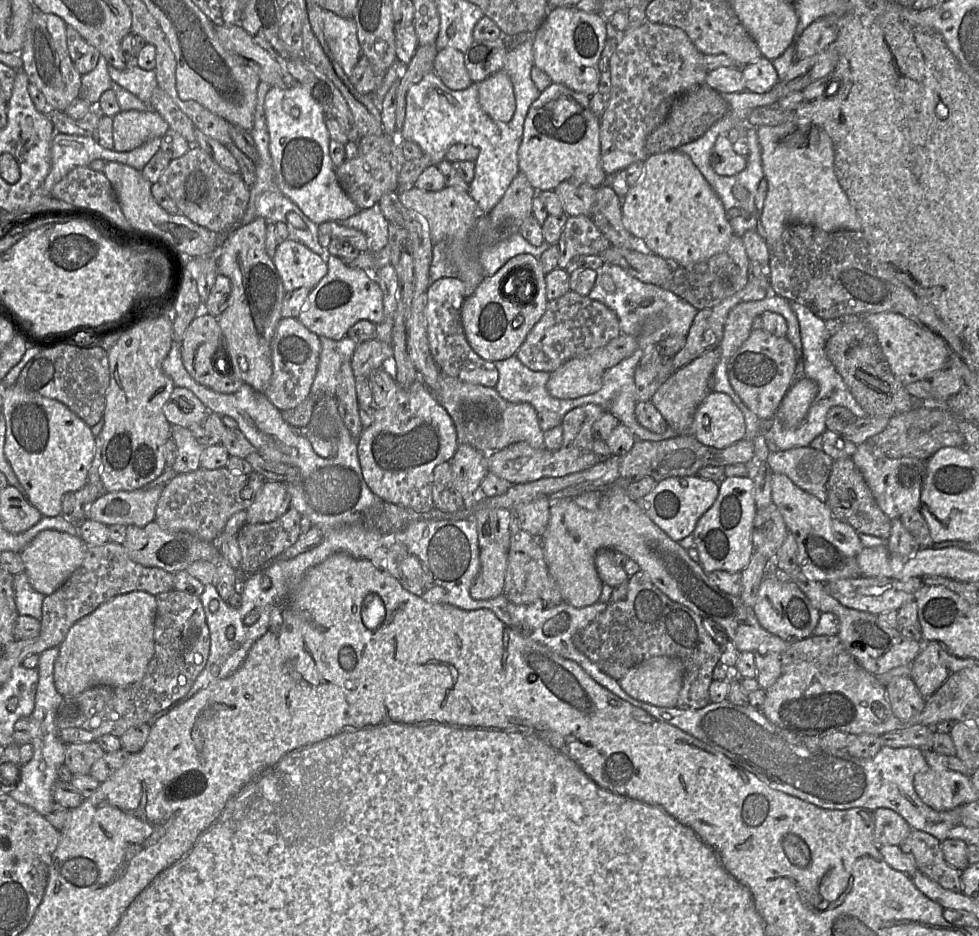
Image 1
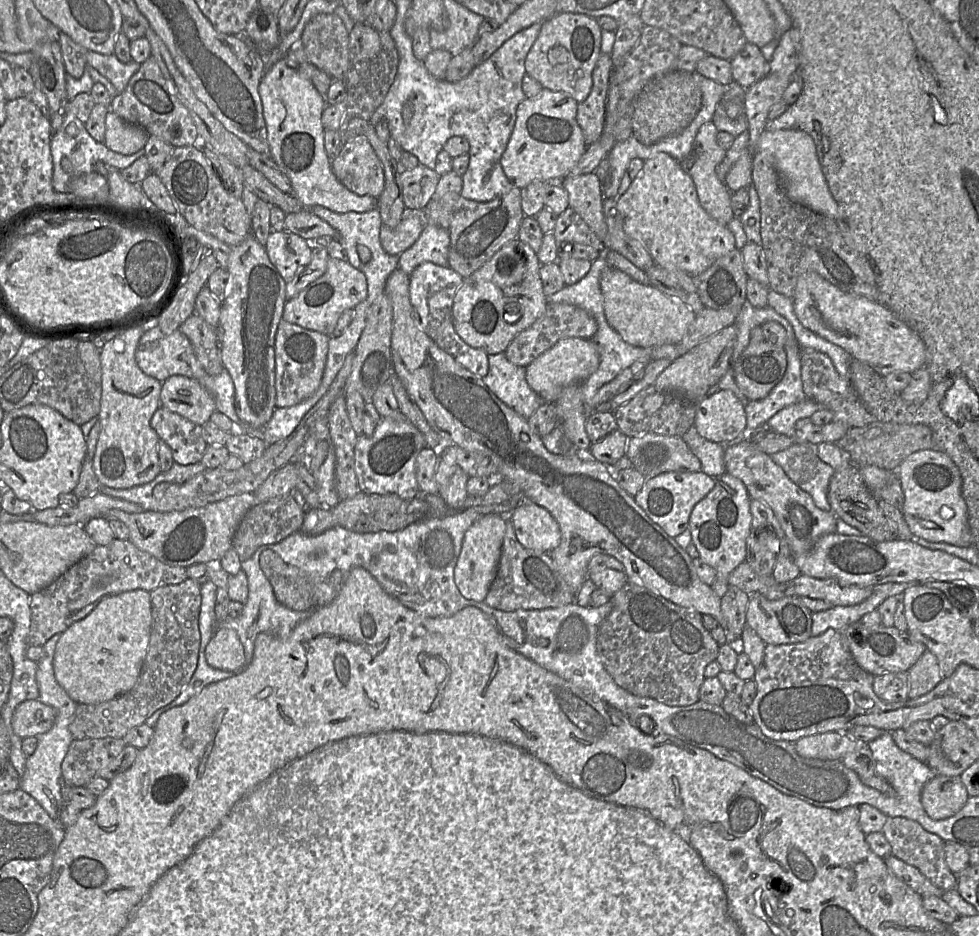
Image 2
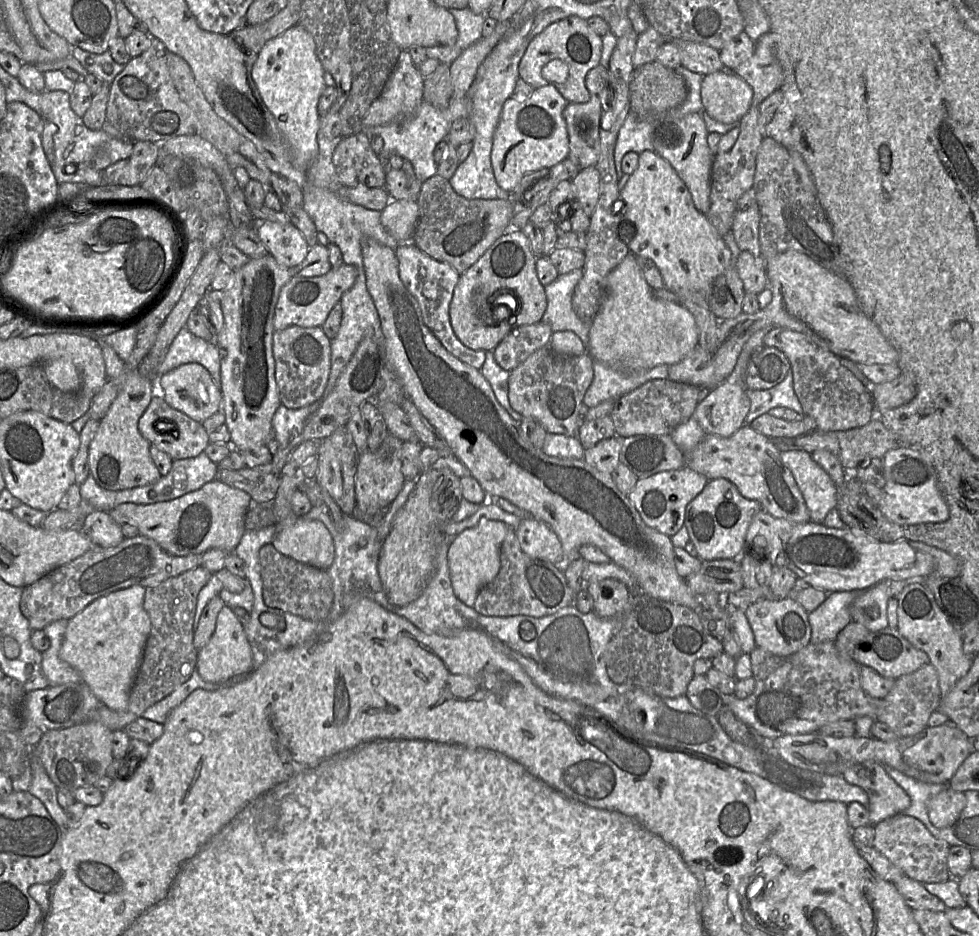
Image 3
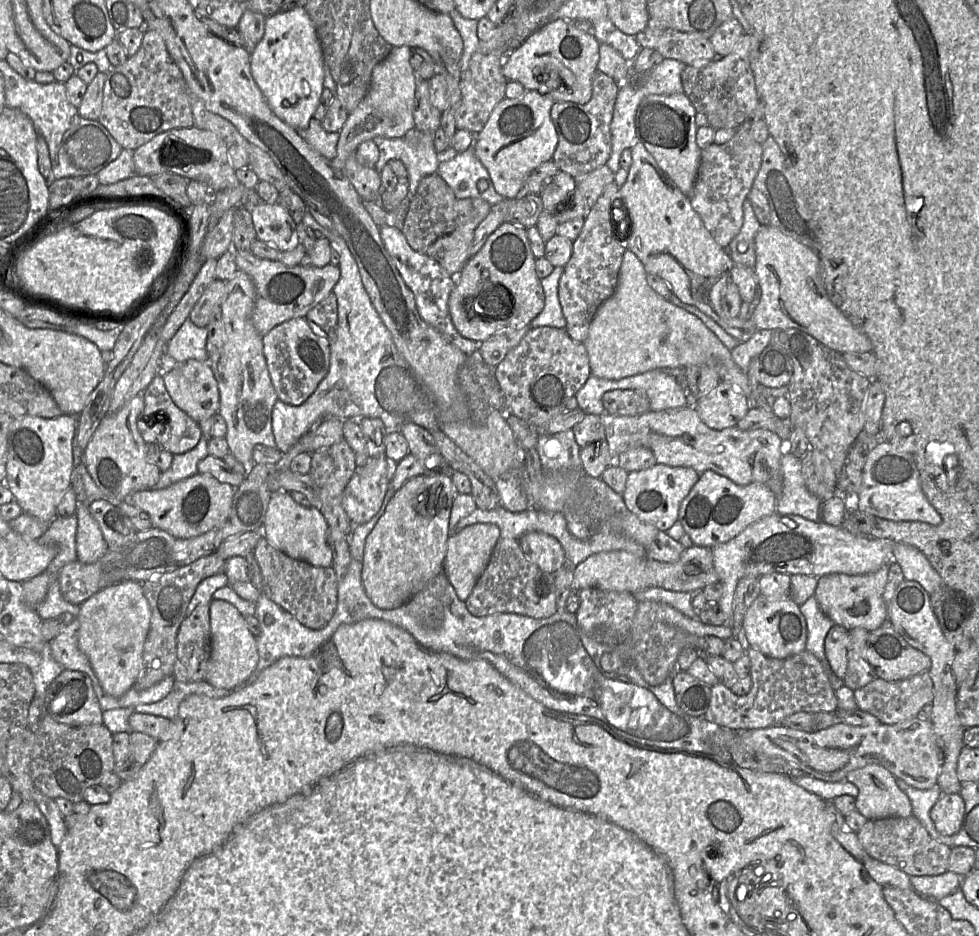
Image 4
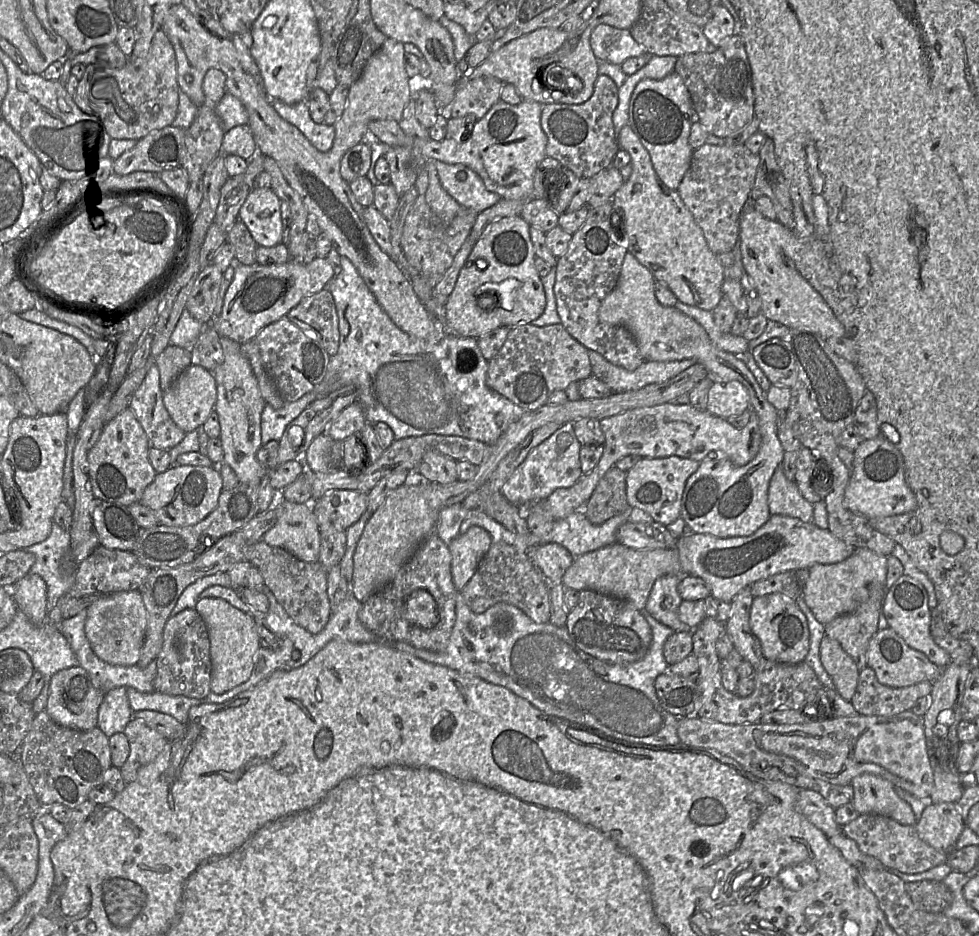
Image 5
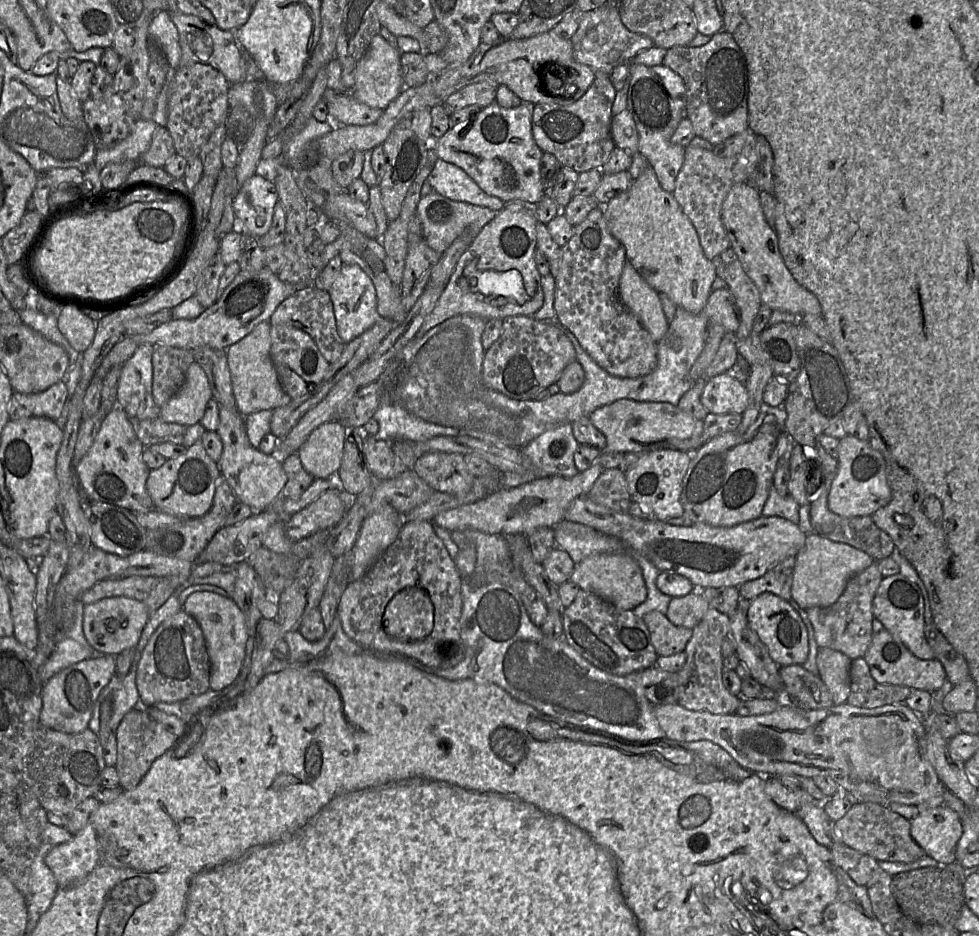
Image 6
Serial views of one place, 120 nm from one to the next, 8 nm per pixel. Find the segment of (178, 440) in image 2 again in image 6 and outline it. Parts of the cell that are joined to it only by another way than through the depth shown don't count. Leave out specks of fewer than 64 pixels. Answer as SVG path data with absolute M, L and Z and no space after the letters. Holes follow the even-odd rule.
M142 344L121 366L116 400L117 405L124 409L128 417L135 417L141 420L160 418L161 408L155 404L152 396L152 354L153 345Z

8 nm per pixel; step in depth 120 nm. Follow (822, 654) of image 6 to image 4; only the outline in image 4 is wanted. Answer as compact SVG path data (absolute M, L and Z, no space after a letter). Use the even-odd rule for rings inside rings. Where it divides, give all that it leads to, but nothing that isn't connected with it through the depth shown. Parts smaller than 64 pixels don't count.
M834 625L831 627L824 642L827 661L833 673L844 679L848 668L849 630Z

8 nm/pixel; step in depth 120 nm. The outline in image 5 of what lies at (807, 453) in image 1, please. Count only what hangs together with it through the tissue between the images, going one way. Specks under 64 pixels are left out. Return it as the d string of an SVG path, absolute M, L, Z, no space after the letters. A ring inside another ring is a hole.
M779 465L769 483L768 506L771 515L798 518L803 522L812 522L813 504L800 493L796 483L788 480Z

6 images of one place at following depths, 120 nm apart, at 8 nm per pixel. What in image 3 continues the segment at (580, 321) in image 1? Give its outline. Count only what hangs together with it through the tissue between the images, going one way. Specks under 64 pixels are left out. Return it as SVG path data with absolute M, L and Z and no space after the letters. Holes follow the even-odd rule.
M538 322L513 329L492 351L497 364L512 371L532 353L549 345L553 331L548 324Z

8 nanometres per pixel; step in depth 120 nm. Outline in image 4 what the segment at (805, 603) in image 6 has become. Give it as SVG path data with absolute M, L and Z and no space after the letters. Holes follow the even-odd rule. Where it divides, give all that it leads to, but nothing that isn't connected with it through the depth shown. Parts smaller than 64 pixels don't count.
M889 565L878 571L864 575L833 573L818 578L814 597L821 610L835 625L852 630L864 628L869 632L887 623L887 605L883 593L888 580Z

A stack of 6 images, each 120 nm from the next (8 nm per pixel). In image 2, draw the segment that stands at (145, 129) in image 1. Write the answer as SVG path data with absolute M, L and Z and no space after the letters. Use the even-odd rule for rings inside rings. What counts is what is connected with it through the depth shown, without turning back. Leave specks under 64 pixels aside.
M112 111L106 115L105 127L104 144L122 155L131 155L143 149L150 137L144 128L127 123Z

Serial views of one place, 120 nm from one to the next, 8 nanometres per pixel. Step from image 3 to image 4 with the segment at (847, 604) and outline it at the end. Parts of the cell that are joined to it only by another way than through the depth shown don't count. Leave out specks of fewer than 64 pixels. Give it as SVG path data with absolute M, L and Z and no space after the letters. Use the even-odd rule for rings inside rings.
M814 596L810 597L799 607L807 625L806 650L812 653L821 662L832 688L836 691L842 688L844 680L838 678L831 670L824 649L824 642L827 633L835 624L821 610Z

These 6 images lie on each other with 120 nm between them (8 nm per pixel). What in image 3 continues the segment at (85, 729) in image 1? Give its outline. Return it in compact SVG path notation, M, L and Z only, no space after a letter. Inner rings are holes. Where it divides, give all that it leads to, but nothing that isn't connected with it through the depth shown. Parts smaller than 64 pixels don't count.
M200 565L145 588L143 607L150 617L151 630L130 692L128 706L124 711L101 706L90 714L89 721L100 722L112 732L124 730L128 724L142 717L149 707L168 696L190 678L197 662L197 649L193 645L197 597L211 577L212 574Z

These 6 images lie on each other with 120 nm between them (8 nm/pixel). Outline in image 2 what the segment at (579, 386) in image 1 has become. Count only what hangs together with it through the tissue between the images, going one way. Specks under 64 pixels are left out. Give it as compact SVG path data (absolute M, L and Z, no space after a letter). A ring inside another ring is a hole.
M565 338L525 367L526 381L545 403L554 403L563 388L584 382L597 370L599 363L598 347L592 339Z

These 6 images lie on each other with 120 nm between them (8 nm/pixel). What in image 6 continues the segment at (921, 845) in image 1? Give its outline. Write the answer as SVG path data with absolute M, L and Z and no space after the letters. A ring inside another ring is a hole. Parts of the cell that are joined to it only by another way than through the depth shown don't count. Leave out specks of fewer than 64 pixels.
M853 803L834 827L844 844L877 861L910 863L926 855L911 836L911 821L891 811L886 803Z

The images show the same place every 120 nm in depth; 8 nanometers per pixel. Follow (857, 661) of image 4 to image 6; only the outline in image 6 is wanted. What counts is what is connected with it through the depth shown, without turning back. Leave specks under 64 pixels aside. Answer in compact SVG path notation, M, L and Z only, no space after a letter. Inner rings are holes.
M874 561L868 568L848 580L843 593L834 604L806 610L818 647L839 651L851 660L865 655L874 635L872 602L882 579L878 561Z

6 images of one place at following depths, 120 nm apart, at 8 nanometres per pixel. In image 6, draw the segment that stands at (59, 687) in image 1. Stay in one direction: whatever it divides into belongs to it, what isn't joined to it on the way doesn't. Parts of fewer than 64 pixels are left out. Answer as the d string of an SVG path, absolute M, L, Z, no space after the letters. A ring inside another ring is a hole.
M123 596L104 598L84 605L83 633L93 649L115 657L125 650L136 648L148 618L147 608L142 601Z

